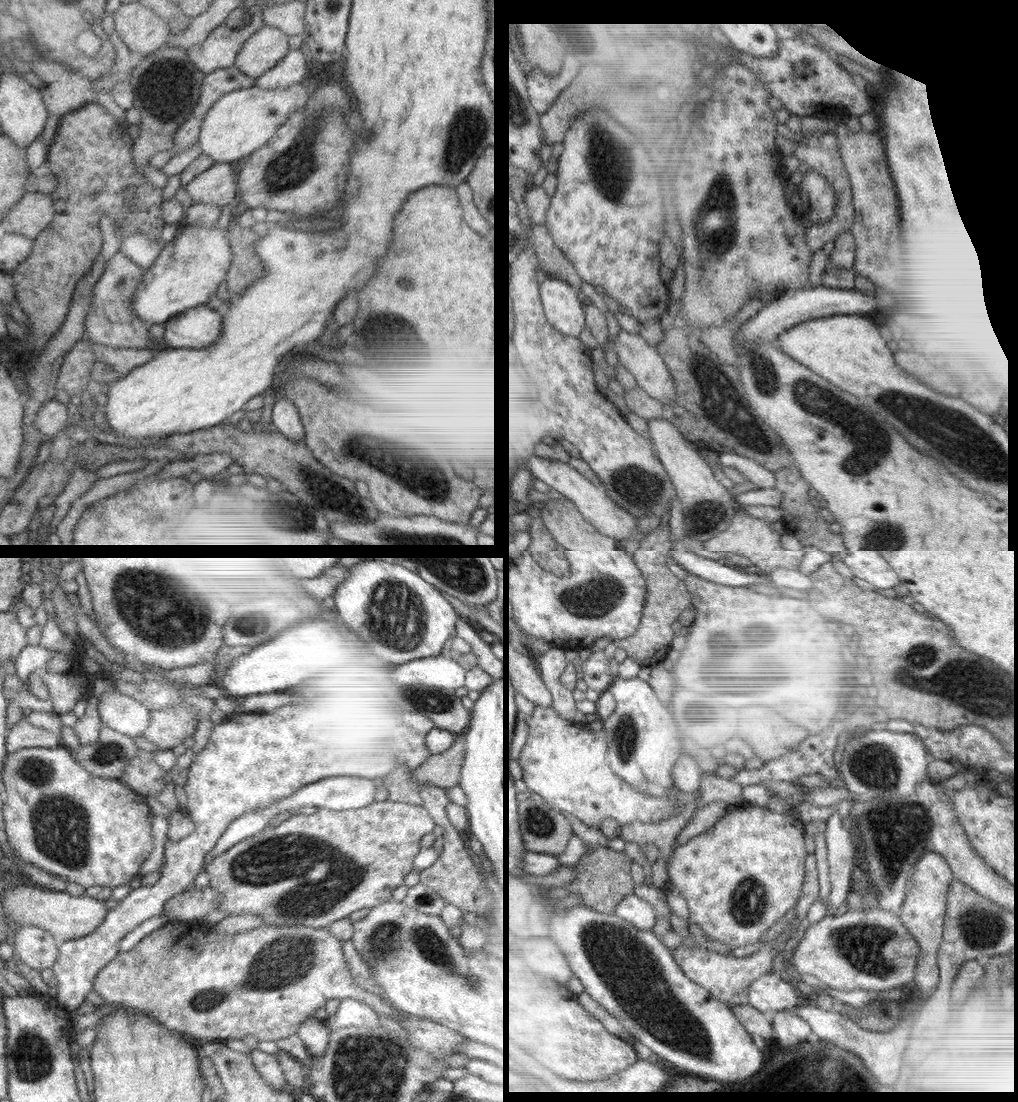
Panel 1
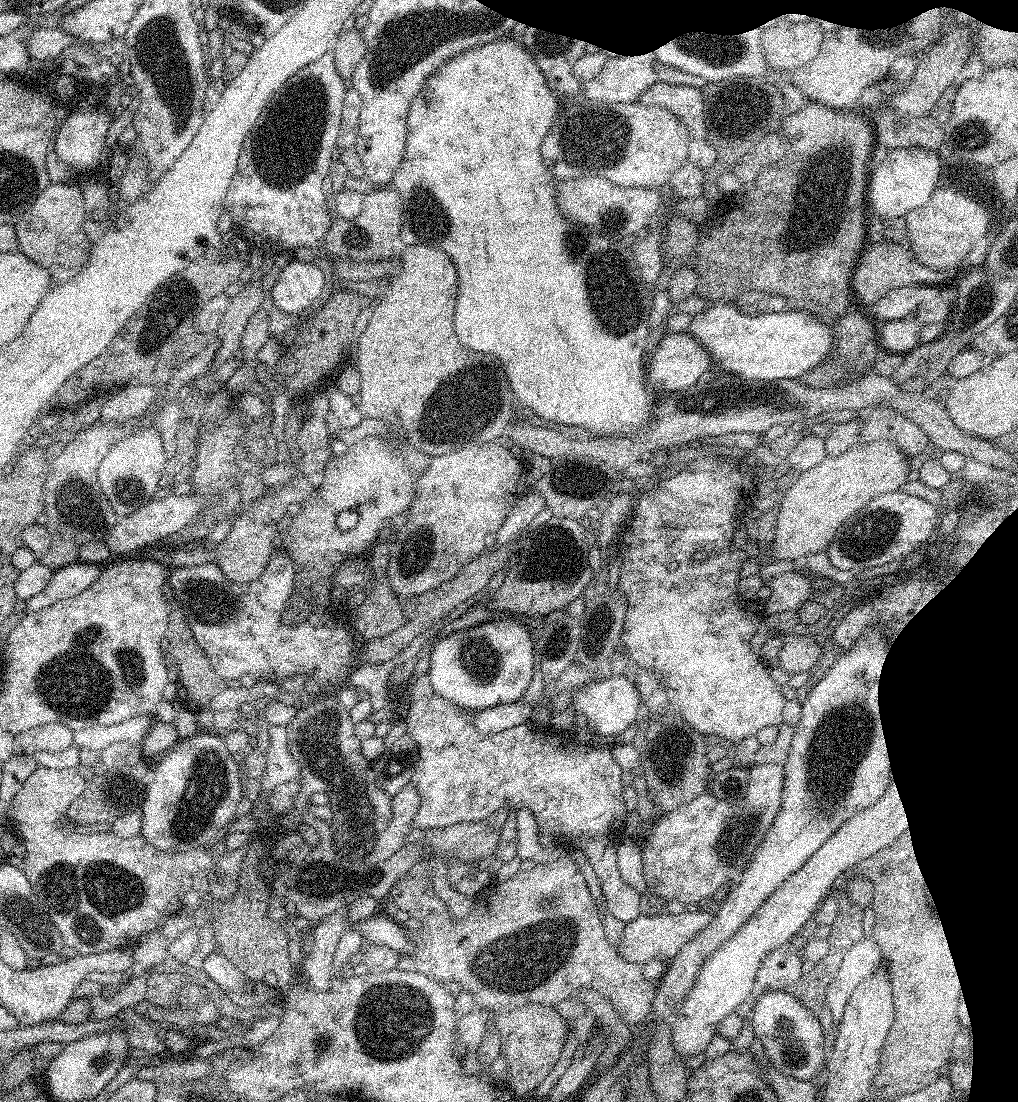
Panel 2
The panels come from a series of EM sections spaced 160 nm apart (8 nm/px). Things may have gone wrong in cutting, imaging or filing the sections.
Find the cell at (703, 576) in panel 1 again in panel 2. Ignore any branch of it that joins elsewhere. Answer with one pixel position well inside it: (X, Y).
(68, 582)

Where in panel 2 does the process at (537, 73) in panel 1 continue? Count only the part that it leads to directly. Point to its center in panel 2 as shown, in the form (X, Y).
(349, 132)

